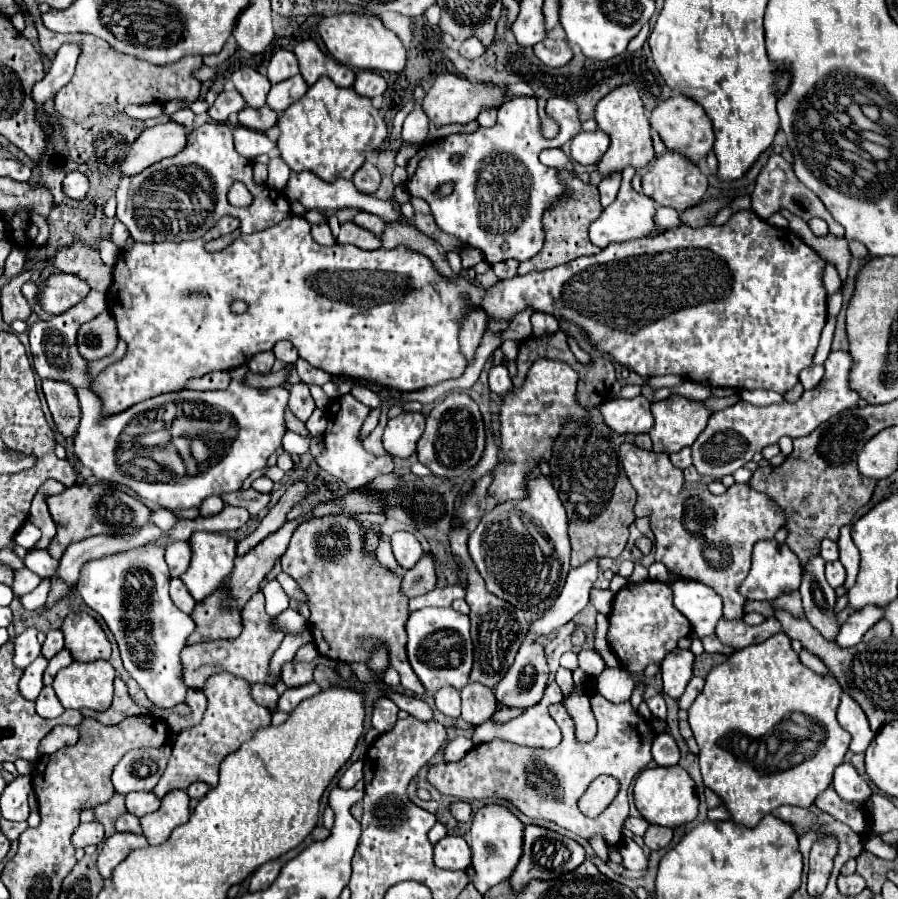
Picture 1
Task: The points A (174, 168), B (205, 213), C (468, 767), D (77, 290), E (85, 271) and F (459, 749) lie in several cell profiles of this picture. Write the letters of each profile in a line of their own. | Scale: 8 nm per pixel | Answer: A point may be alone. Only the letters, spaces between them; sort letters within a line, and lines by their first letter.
A B
C
D
E
F

